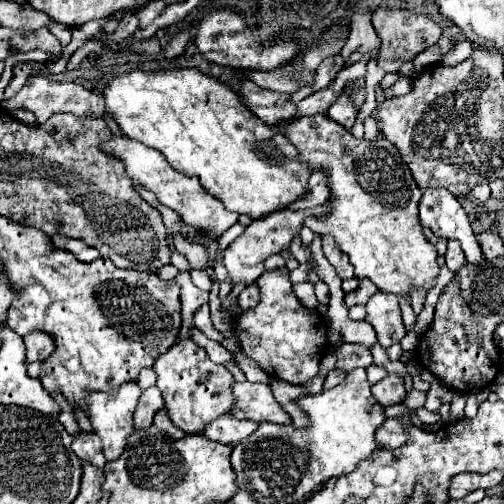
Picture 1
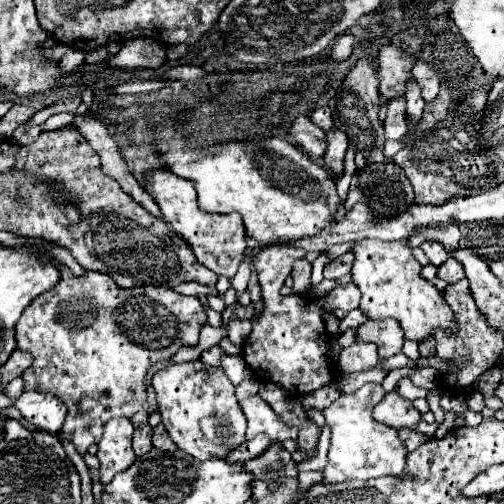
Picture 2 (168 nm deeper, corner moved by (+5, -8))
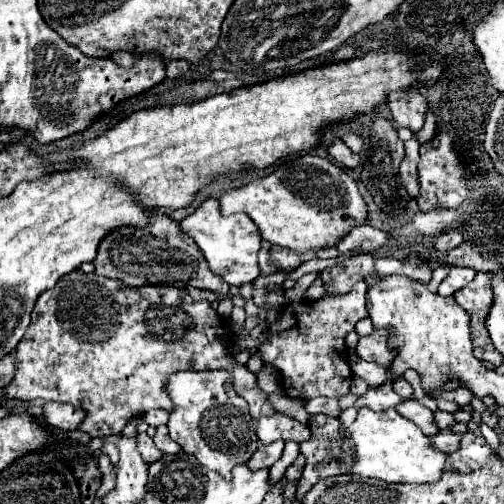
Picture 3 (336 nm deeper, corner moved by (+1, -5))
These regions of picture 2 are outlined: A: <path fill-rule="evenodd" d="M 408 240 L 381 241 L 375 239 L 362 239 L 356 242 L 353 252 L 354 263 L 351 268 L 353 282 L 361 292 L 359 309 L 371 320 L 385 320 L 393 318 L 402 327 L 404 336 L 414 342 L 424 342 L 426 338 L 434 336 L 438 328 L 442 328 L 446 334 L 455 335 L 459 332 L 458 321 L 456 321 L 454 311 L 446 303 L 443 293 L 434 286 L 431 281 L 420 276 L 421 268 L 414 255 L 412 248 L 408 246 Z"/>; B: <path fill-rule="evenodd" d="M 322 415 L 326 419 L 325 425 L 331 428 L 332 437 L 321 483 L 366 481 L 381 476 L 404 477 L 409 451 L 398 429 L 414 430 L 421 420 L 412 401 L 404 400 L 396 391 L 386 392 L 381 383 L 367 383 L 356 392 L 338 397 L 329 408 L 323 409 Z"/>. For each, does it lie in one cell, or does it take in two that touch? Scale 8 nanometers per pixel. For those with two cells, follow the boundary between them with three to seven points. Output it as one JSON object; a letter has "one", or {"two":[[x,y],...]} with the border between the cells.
{"A":"one","B":{"two":[[387,392],[373,408],[372,416],[378,421],[389,424],[397,429]]}}

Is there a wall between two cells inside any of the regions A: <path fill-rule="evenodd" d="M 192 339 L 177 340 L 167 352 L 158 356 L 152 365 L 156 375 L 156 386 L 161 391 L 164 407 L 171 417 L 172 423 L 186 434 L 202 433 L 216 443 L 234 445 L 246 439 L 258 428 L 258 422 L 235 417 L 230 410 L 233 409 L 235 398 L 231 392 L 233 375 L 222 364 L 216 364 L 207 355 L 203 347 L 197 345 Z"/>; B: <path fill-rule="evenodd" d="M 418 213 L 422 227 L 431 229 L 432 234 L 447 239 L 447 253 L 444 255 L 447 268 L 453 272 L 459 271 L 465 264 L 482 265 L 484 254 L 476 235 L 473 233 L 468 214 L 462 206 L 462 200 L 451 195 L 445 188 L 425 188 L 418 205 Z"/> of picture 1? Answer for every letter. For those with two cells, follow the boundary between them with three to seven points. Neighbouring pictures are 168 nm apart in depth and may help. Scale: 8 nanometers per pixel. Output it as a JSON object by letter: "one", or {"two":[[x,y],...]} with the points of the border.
{"A":{"two":[[229,413],[218,415],[212,419],[201,430],[202,432]]},"B":{"two":[[448,241],[455,239],[459,243],[468,263]]}}

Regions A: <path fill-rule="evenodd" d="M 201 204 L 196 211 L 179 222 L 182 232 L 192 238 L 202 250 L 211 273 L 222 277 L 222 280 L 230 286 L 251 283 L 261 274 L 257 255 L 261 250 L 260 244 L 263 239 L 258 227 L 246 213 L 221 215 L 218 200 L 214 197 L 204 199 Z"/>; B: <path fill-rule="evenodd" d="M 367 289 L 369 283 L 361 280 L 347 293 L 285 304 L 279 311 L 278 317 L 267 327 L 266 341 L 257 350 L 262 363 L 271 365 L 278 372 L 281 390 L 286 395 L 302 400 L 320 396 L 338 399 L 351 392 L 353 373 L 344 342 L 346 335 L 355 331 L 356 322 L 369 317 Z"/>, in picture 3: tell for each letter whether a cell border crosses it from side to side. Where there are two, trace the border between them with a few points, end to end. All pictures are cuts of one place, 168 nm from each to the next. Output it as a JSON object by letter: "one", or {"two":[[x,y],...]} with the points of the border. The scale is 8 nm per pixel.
{"A":"one","B":"one"}

